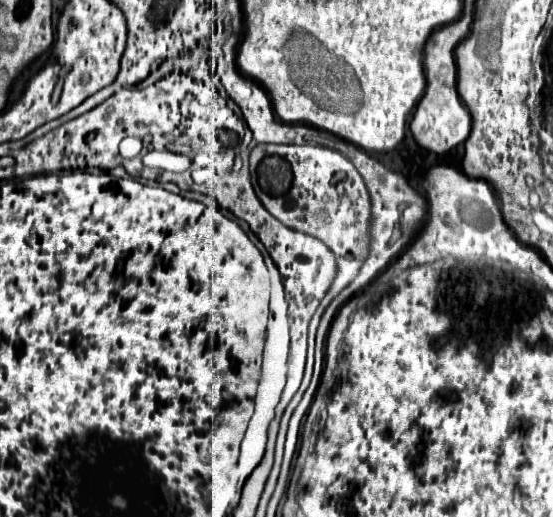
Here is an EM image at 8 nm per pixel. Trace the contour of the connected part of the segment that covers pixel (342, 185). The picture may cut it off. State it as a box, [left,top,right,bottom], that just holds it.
[251,144,371,332]

